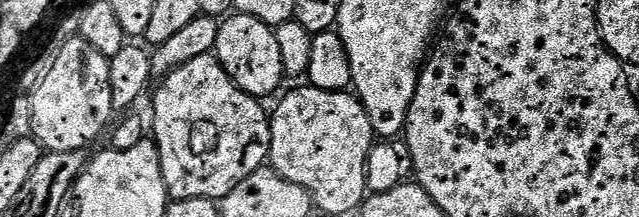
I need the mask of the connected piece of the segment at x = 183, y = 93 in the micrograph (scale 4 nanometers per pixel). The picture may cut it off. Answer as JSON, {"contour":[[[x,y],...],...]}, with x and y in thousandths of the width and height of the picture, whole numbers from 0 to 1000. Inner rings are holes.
{"contour":[[[326,249],[315,267],[305,267],[302,286],[293,286],[290,304],[274,313],[264,346],[254,355],[249,410],[244,401],[243,424],[243,613],[239,641],[243,677],[249,687],[249,724],[252,728],[252,783],[258,820],[258,857],[261,862],[261,899],[268,922],[282,922],[283,912],[327,912],[329,922],[347,922],[352,894],[358,894],[358,876],[365,876],[365,857],[371,857],[377,839],[383,839],[383,820],[390,820],[390,802],[396,802],[402,779],[413,770],[419,751],[424,710],[424,562],[421,516],[410,498],[407,465],[401,447],[391,442],[388,424],[379,415],[368,392],[365,359],[358,359],[358,341],[346,300],[343,272],[335,249]]]}

